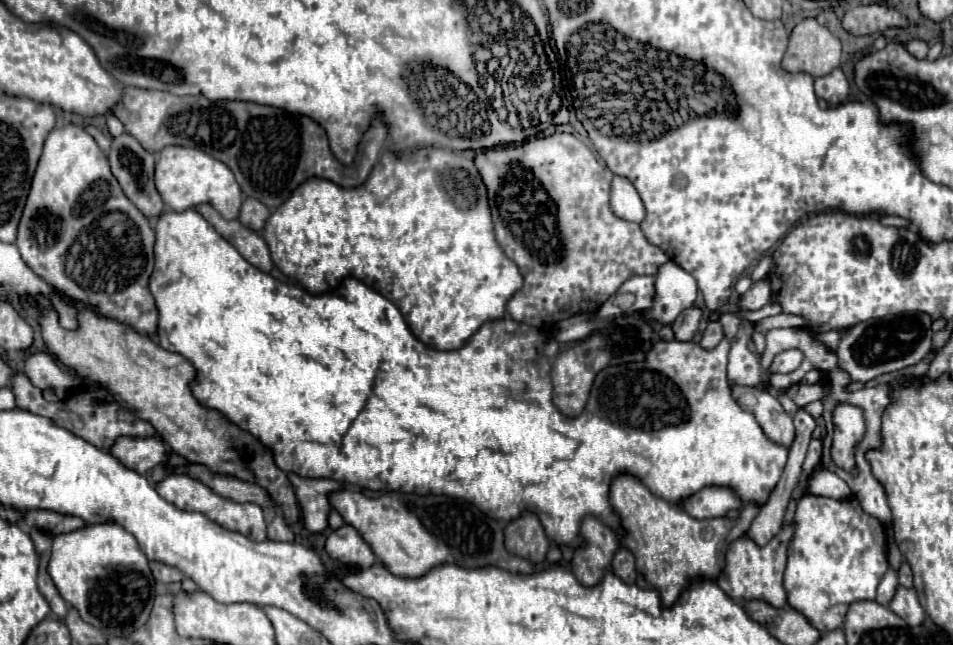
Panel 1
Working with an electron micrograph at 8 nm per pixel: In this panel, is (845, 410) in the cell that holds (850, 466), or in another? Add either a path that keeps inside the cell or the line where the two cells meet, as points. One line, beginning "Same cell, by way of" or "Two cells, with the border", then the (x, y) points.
Same cell, by way of (847, 451)

